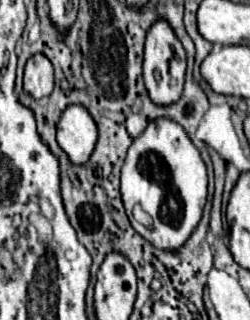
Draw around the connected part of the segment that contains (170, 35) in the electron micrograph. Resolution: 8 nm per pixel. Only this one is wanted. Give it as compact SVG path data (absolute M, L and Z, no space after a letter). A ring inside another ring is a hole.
M158 18L148 34L146 34L146 50L144 50L144 84L148 88L150 98L156 104L172 104L180 98L184 86L184 72L186 72L186 52L174 34L168 20Z

